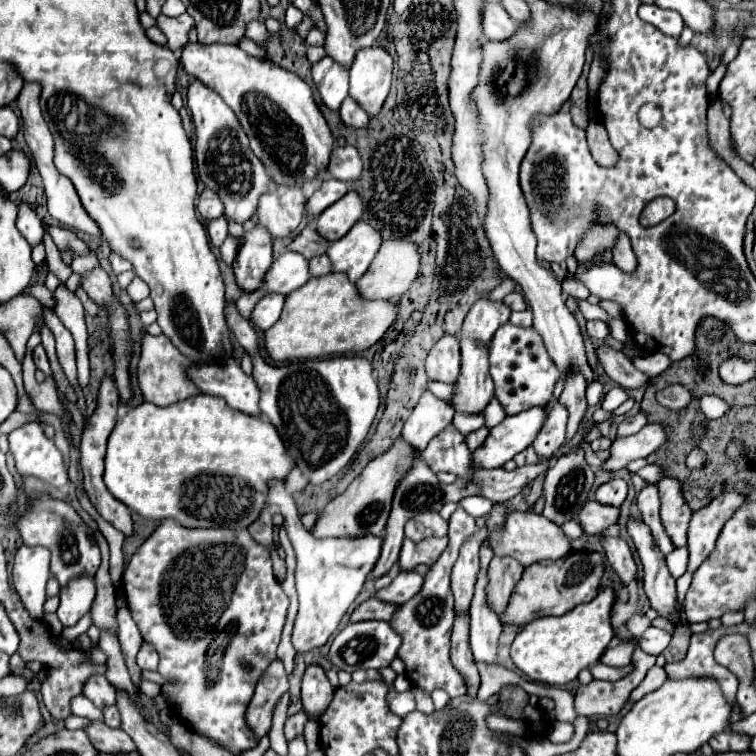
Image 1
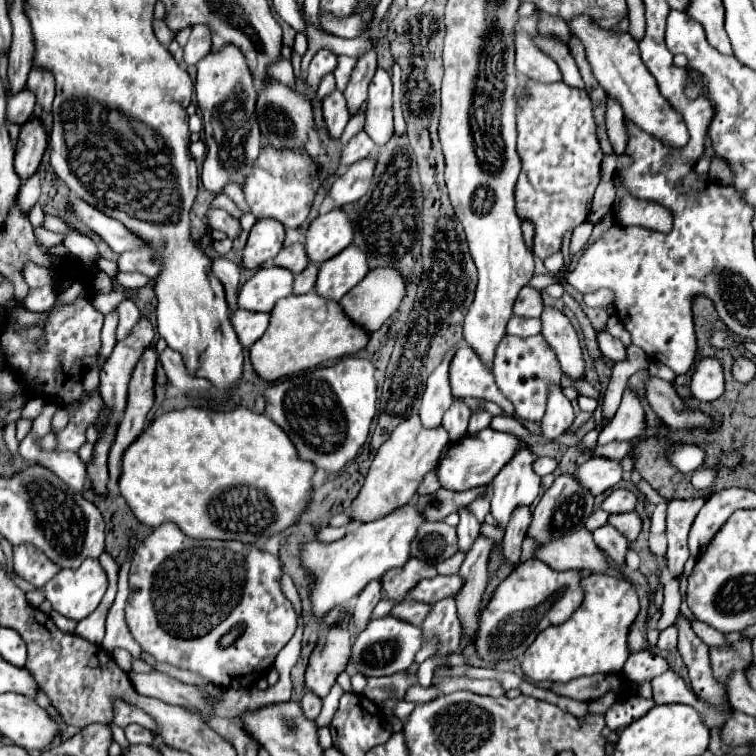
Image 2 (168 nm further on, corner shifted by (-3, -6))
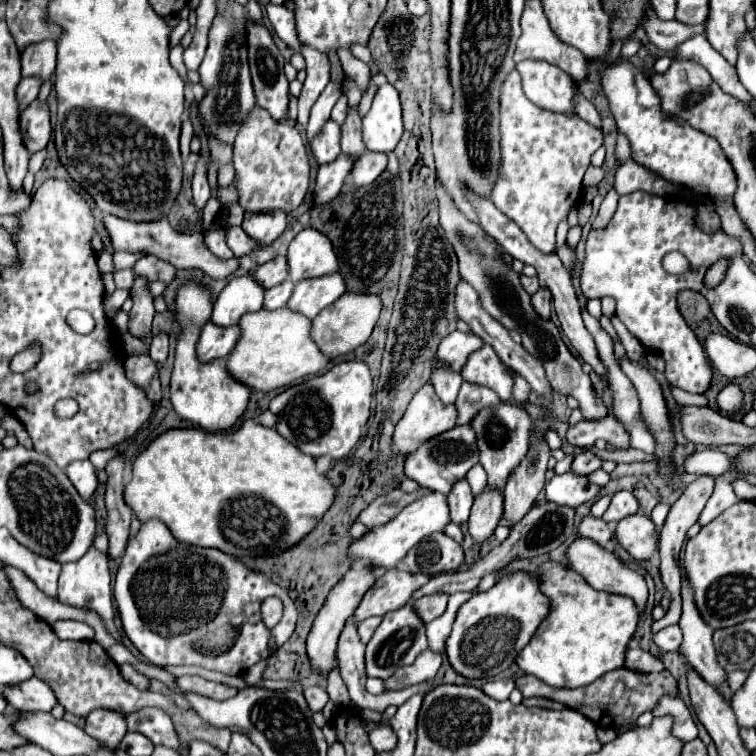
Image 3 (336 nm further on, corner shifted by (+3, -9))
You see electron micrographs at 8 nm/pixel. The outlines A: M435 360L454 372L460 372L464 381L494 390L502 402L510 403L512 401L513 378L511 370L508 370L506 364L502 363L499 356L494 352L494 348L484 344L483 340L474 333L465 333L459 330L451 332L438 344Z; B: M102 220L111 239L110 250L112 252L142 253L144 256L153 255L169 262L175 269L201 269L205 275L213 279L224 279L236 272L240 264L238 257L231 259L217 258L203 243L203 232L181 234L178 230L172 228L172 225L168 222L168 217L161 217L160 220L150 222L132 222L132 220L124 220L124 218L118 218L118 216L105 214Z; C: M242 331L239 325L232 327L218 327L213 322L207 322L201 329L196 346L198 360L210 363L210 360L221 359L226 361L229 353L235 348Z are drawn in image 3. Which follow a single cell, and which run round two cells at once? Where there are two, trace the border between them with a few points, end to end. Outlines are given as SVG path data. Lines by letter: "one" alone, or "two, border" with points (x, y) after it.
A: two, border (484, 344), (467, 357), (460, 371)
B: one
C: one

